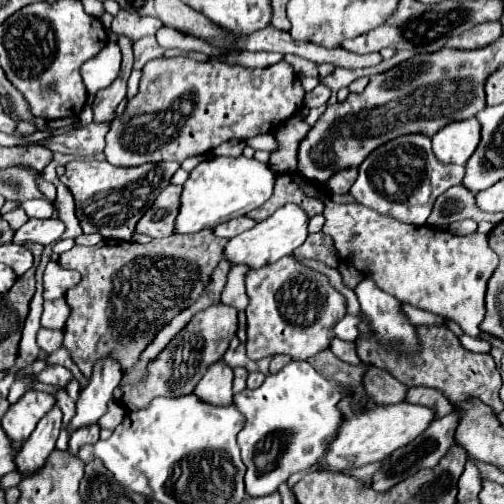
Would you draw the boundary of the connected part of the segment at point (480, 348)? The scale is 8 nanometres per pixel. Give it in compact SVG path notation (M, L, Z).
M460 335L458 339L460 339L460 345L462 345L464 349L468 349L468 351L474 351L474 353L488 353L488 351L490 351L488 341L484 341L482 337L470 339L470 337L466 337L466 335Z

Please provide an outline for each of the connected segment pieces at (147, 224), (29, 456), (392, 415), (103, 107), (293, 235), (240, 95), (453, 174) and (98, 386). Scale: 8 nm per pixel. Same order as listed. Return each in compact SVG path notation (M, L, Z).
M168 185L138 221L136 231L150 237L170 237L174 233L174 221L180 211L180 193L182 185Z
M54 405L50 413L42 417L34 433L18 451L16 463L22 473L34 473L46 463L48 455L54 451L60 429L62 429L62 413L60 413L60 407Z
M348 395L340 405L344 411L344 423L340 425L338 437L330 443L330 447L326 449L320 461L326 471L334 471L334 473L348 467L360 467L390 457L396 449L412 443L420 433L424 433L424 429L428 429L430 421L434 421L436 417L434 409L424 405L412 405L406 401L398 405L384 405L384 407L370 405L368 409L354 413L350 409L350 395Z
M120 37L118 39L118 45L122 47L122 71L120 71L120 77L114 81L112 87L106 87L102 89L100 93L94 95L94 101L92 101L92 111L94 111L94 121L96 123L110 123L116 115L116 107L118 103L126 97L126 81L130 77L130 71L132 71L132 61L134 61L134 55L132 55L132 41L128 37Z
M288 203L268 219L260 221L256 227L240 233L236 239L230 239L224 249L224 259L228 259L232 265L244 263L250 265L252 269L258 269L278 261L284 255L292 255L294 249L300 247L306 237L308 237L308 215L304 213L304 209L300 209L300 205Z
M158 57L158 59L152 59L144 65L142 69L142 79L140 79L140 89L138 93L128 101L126 105L126 111L122 113L122 117L116 117L112 123L110 123L110 131L106 133L106 149L104 149L104 155L106 155L106 161L114 167L138 167L138 165L144 165L144 163L160 163L160 161L178 161L182 163L184 159L188 157L194 157L194 155L200 155L200 153L208 153L212 151L214 147L218 147L220 143L226 143L226 141L246 141L250 137L256 137L256 135L262 135L262 133L272 133L282 121L290 119L292 115L296 115L304 105L304 89L296 77L296 73L292 71L292 65L288 65L286 61L280 61L272 67L264 67L264 69L248 69L248 67L242 67L242 65L230 65L226 61L218 61L218 59L206 59L206 61L196 61L192 57Z
M410 133L374 149L360 165L360 175L352 185L350 193L360 205L366 205L382 215L392 215L398 221L410 225L424 225L436 197L452 185L460 185L462 177L464 167L444 165L436 161L430 139L422 133Z
M114 357L96 361L88 385L80 391L76 401L76 415L68 425L68 431L74 431L82 425L92 425L106 413L106 403L112 399L114 389L122 381L122 375L122 365Z

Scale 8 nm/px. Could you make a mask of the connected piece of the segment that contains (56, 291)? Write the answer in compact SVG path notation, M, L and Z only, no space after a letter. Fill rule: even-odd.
M48 263L44 271L44 299L60 299L64 297L66 289L80 283L78 271L62 269L58 263Z

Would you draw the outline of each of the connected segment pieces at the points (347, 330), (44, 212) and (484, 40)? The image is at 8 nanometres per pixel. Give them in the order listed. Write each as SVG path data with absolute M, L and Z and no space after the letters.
M346 315L334 327L335 336L343 341L354 342L358 335L360 316Z
M44 199L24 201L22 207L28 213L28 217L34 217L34 219L50 219L52 217L52 211L54 211L52 203L50 201L44 201Z
M498 21L494 23L482 23L476 25L468 31L464 31L458 37L452 37L446 41L446 47L450 49L462 49L462 51L470 51L470 49L480 49L490 45L492 41L496 41L502 35L502 25Z

